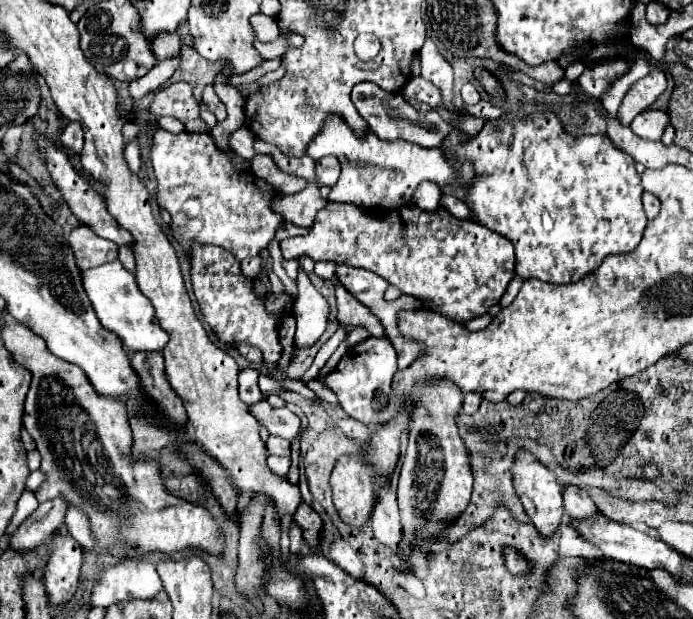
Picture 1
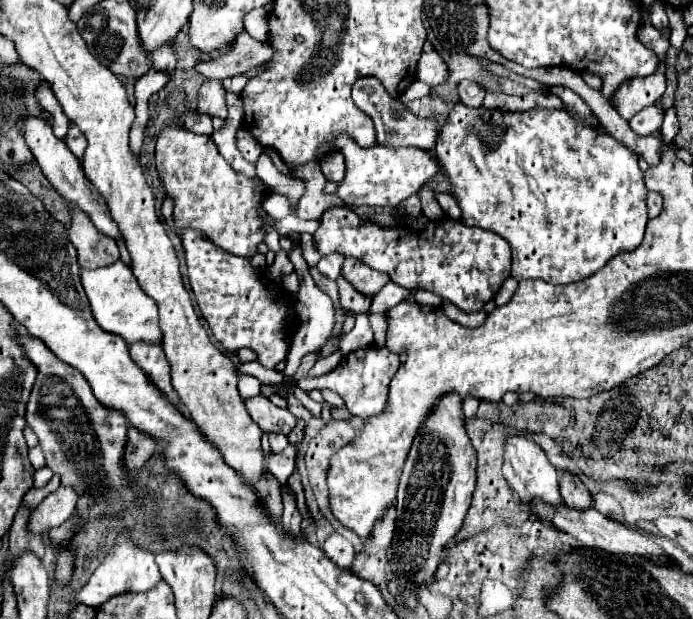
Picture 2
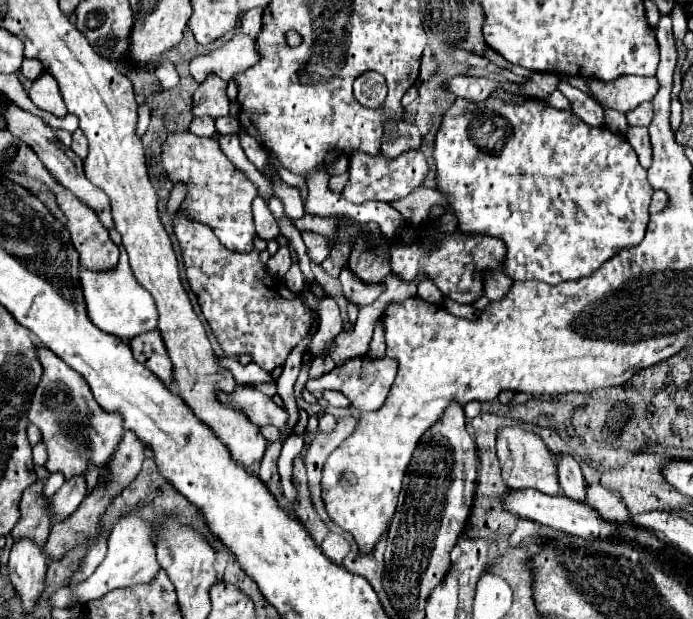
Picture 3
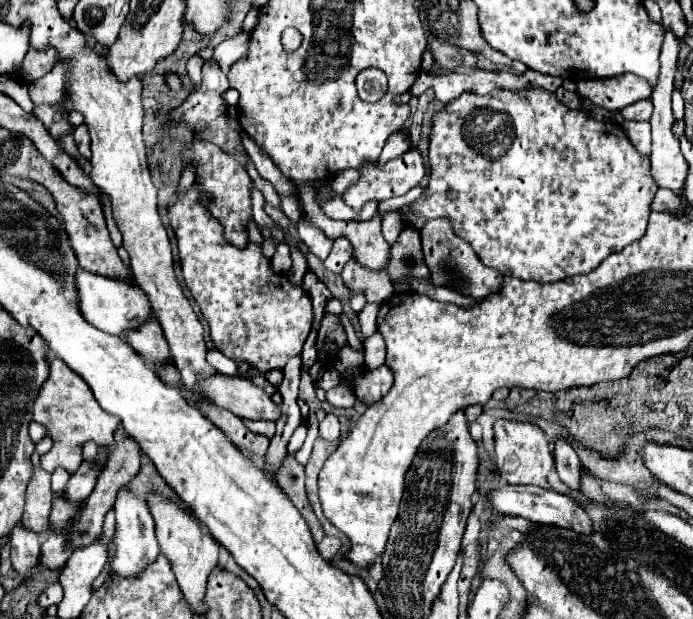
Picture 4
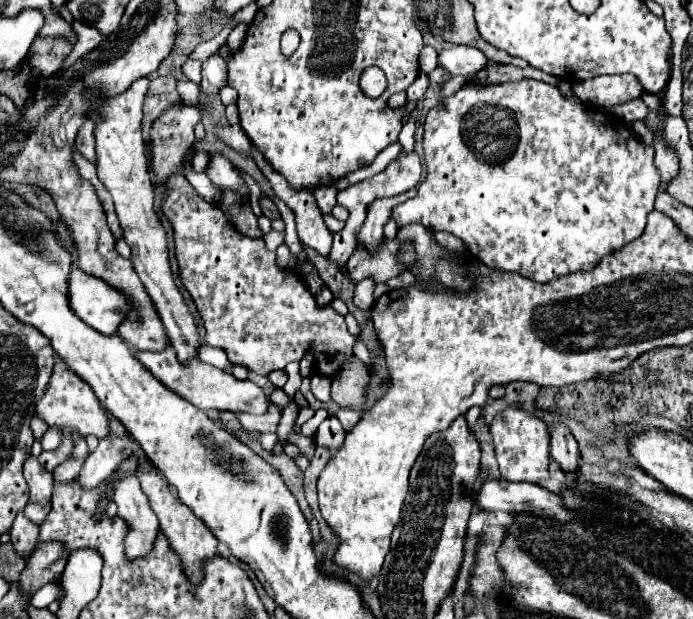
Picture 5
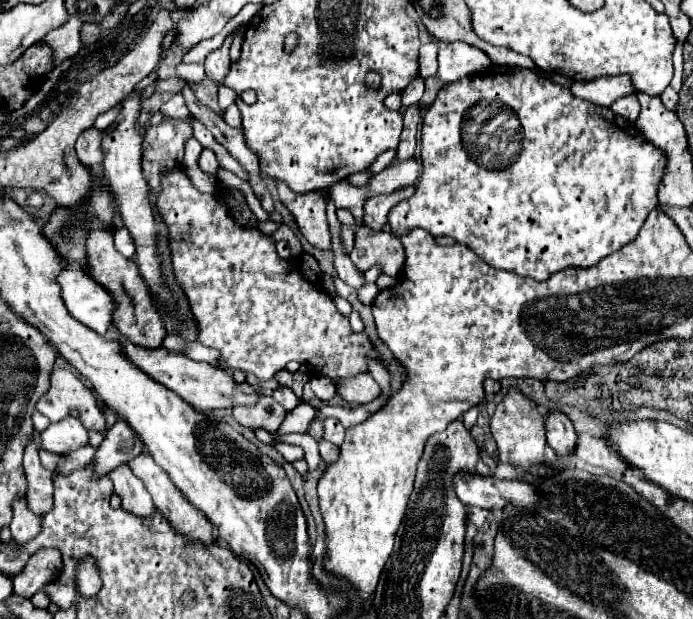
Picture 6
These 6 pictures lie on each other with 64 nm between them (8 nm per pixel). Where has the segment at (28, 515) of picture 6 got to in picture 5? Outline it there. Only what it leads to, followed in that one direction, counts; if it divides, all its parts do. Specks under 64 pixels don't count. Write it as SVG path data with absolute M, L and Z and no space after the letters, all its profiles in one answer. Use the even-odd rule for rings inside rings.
M20 512L10 528L10 540L14 546L14 552L18 554L18 558L30 558L32 550L36 550L38 546L38 532L40 528L32 522L28 522L28 518L24 518L24 512Z

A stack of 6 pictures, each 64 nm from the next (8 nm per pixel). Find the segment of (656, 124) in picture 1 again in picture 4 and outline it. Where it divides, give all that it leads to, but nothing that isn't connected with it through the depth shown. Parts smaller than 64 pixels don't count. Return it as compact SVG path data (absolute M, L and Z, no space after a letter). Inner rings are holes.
M644 100L644 102L636 102L624 110L620 110L620 114L626 120L636 120L636 122L648 122L652 116L652 102Z

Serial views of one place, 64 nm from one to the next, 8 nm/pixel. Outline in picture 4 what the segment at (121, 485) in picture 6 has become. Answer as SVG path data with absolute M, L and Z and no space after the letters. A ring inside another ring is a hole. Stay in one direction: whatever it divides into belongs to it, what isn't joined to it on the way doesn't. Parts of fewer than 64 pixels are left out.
M124 488L124 490L120 490L120 494L118 494L118 498L116 498L114 512L116 512L116 532L114 532L114 538L112 538L112 542L114 542L112 578L102 578L102 572L100 572L100 576L98 576L98 578L94 580L94 584L92 584L92 594L94 594L96 590L100 590L102 586L106 586L106 584L108 584L110 580L114 580L114 578L140 578L140 576L144 574L144 570L146 570L152 562L156 562L156 558L158 558L158 554L160 554L158 542L156 542L156 536L154 536L154 520L152 520L150 510L144 506L144 502L140 502L136 496L132 496L132 494Z

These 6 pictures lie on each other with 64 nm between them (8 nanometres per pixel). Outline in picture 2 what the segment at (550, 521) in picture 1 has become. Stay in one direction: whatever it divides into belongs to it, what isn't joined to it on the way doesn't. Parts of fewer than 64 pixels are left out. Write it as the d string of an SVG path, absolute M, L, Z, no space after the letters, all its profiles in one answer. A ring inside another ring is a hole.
M512 436L506 442L506 454L504 454L504 476L510 484L510 488L514 490L514 494L524 502L530 504L532 500L542 500L544 504L550 506L560 506L562 504L562 496L560 496L560 484L558 484L558 472L556 468L548 462L544 450L534 444L532 440L524 438L524 436Z

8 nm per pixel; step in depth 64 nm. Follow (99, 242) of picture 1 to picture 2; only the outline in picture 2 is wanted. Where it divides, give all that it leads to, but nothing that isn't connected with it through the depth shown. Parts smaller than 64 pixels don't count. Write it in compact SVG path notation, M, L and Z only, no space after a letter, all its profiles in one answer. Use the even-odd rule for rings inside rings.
M72 210L72 228L68 230L68 238L78 252L78 264L82 268L100 268L116 262L120 258L116 240L94 230L90 218L80 214L80 210Z

